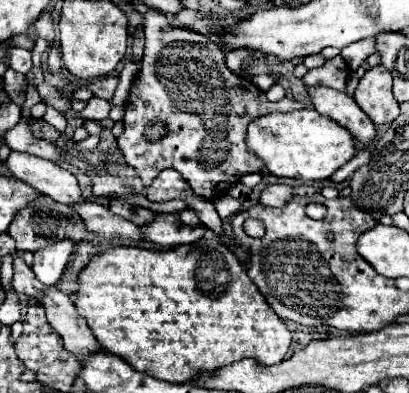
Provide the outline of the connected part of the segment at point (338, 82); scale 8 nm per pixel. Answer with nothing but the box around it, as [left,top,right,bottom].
[303,55,349,91]

